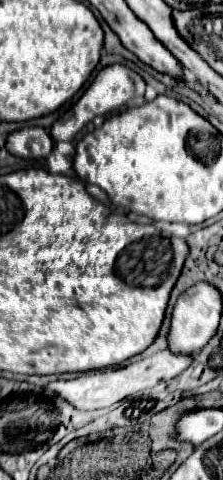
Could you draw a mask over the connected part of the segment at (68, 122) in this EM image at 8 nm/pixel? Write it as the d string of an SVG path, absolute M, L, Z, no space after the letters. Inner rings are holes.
M113 63L103 67L97 77L93 79L93 83L89 85L89 89L81 95L81 99L75 103L70 110L64 113L51 127L51 135L55 141L73 141L73 137L83 129L83 125L87 121L91 121L97 115L107 115L111 111L115 111L117 107L123 107L125 103L129 103L129 99L133 99L135 95L135 87L133 83L137 83L137 97L141 97L145 93L145 81L141 75L137 75L133 69L121 65L121 63Z

